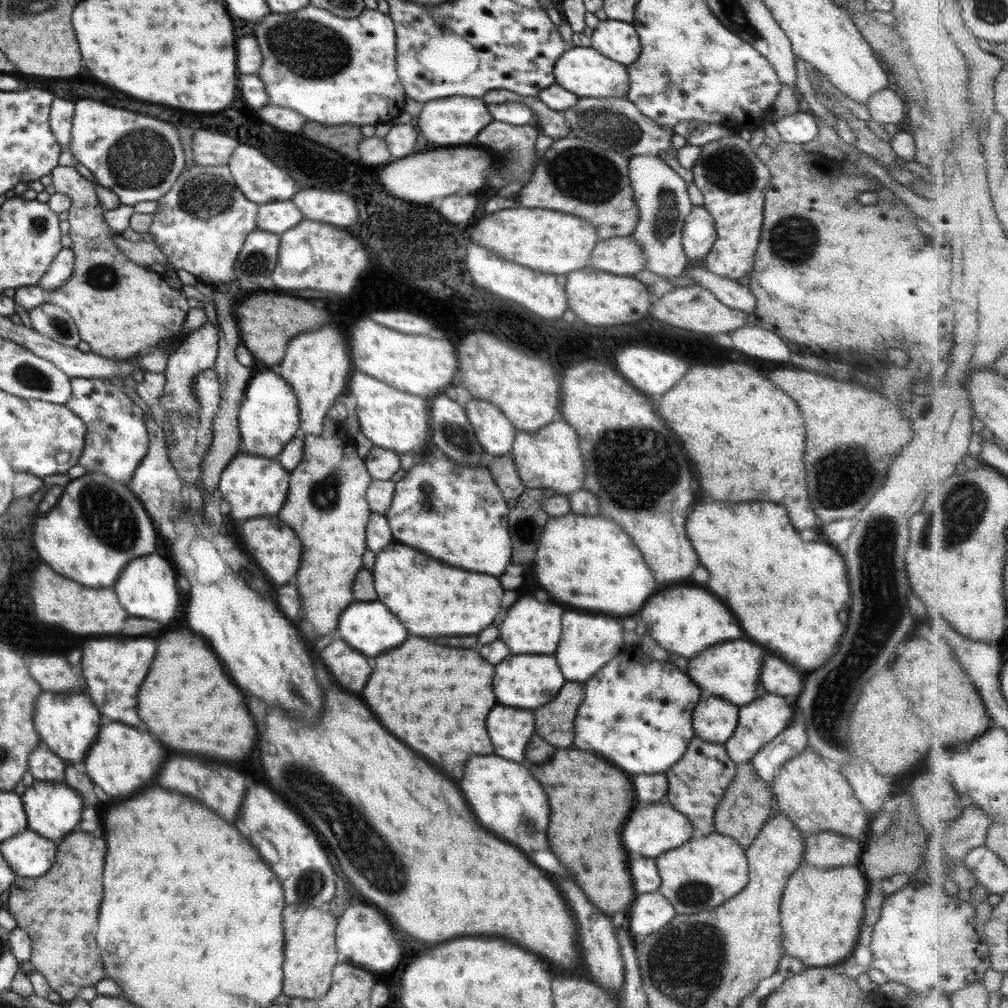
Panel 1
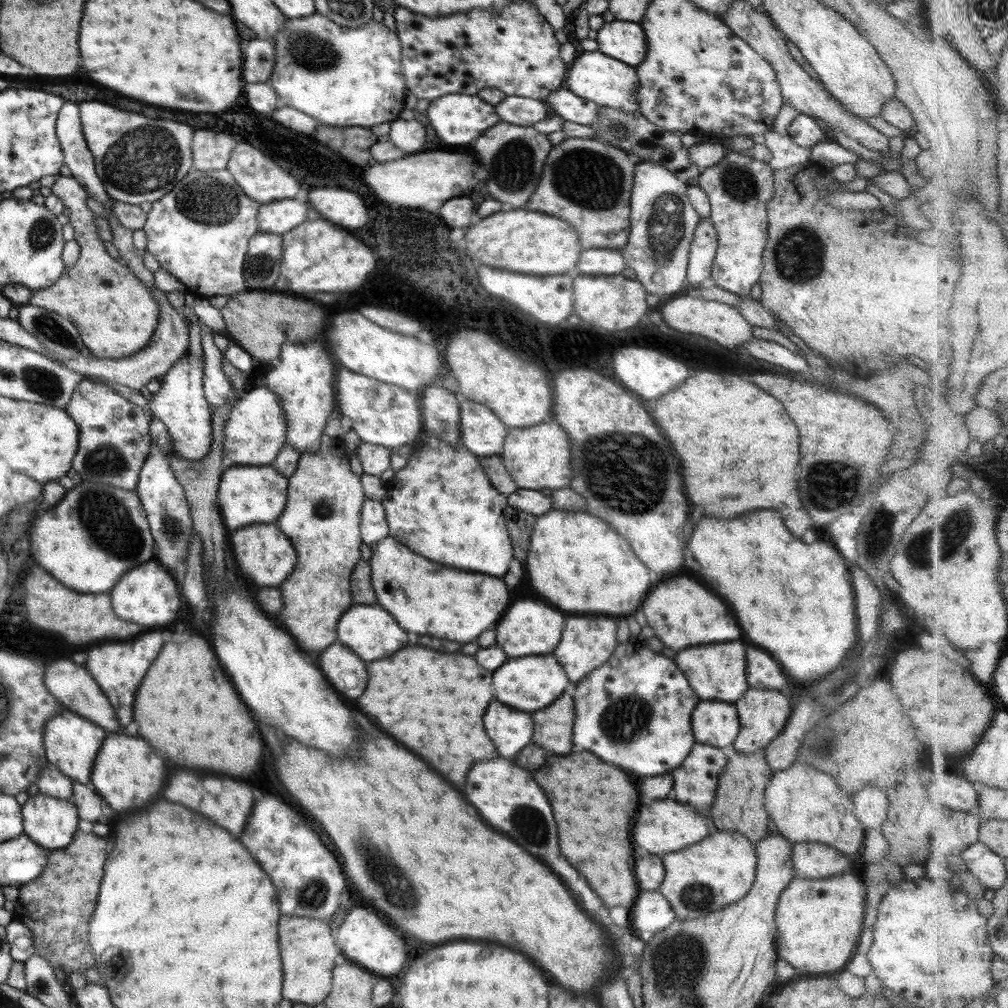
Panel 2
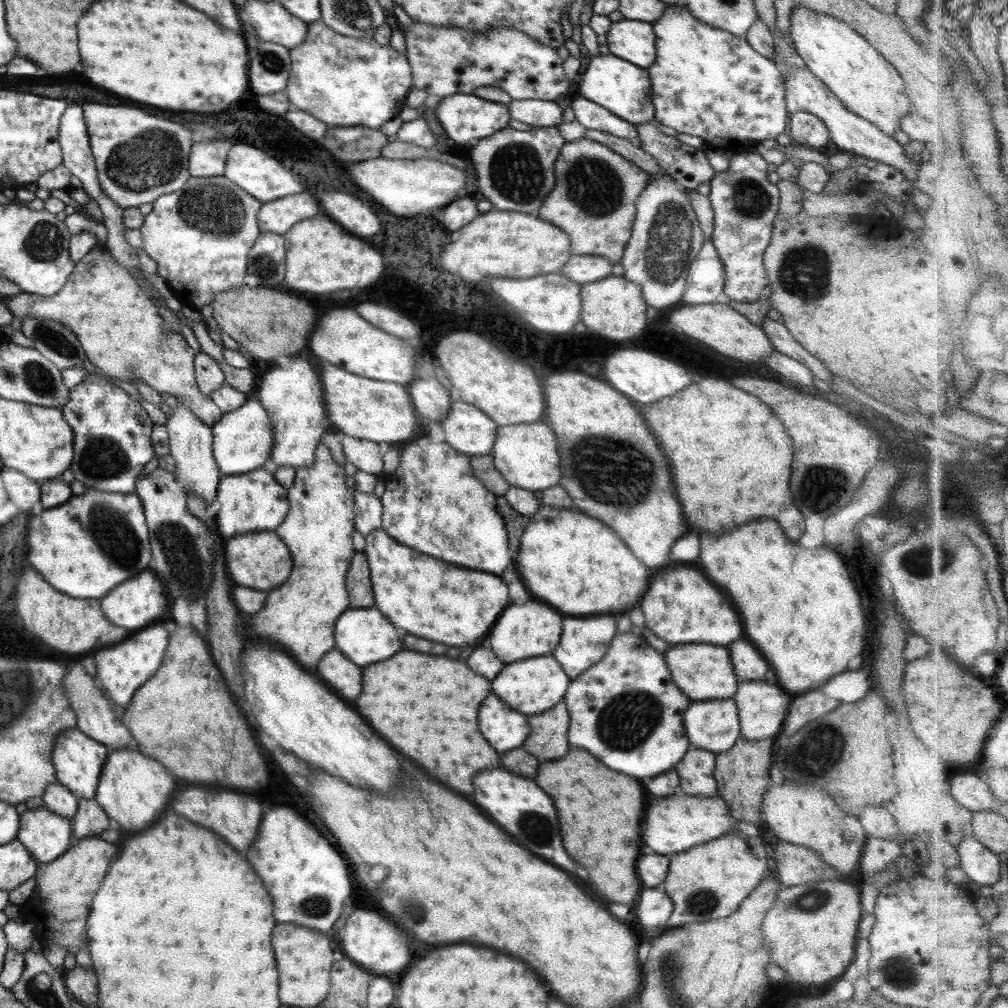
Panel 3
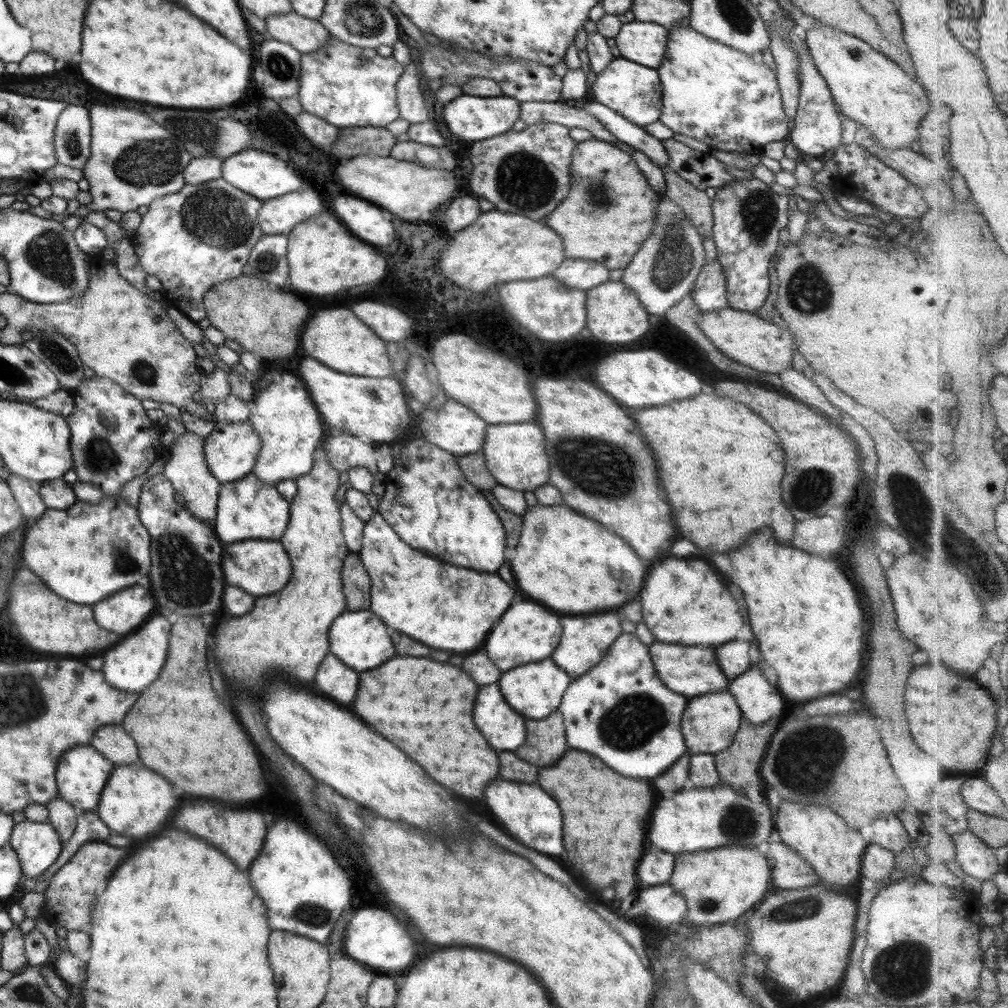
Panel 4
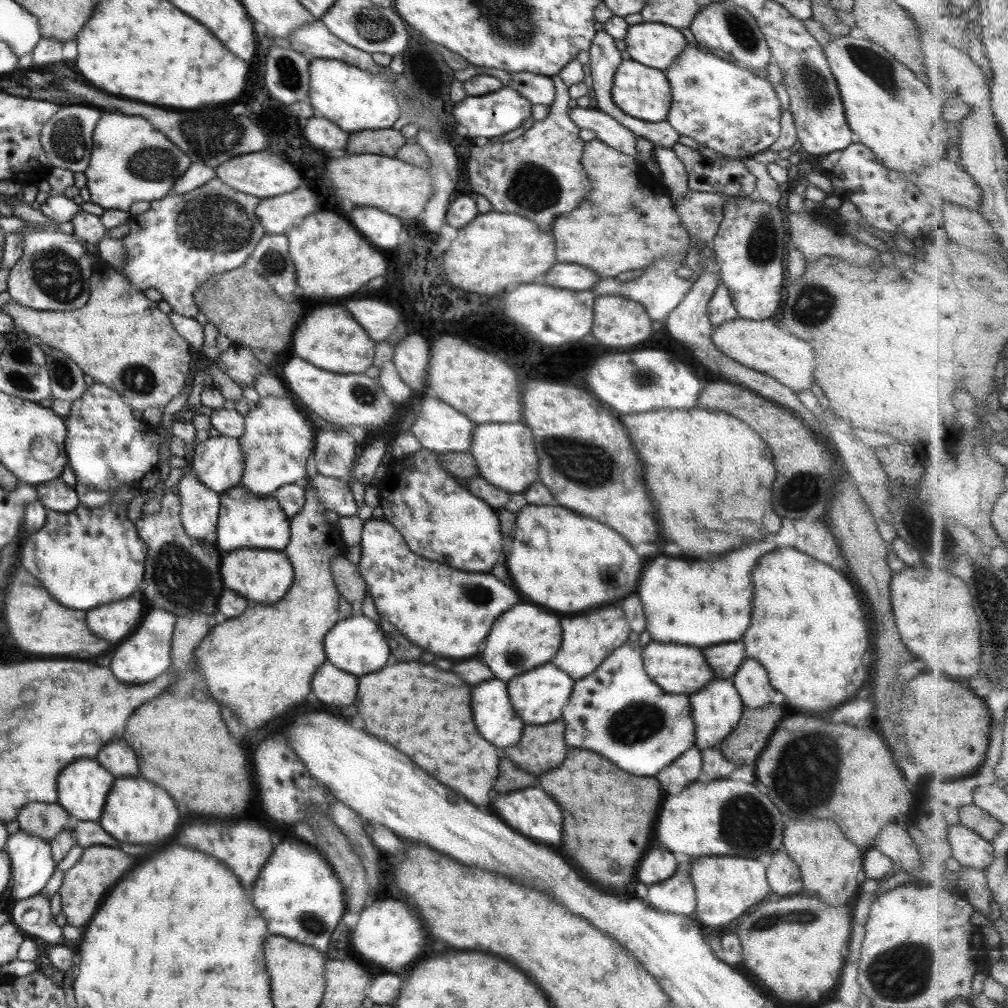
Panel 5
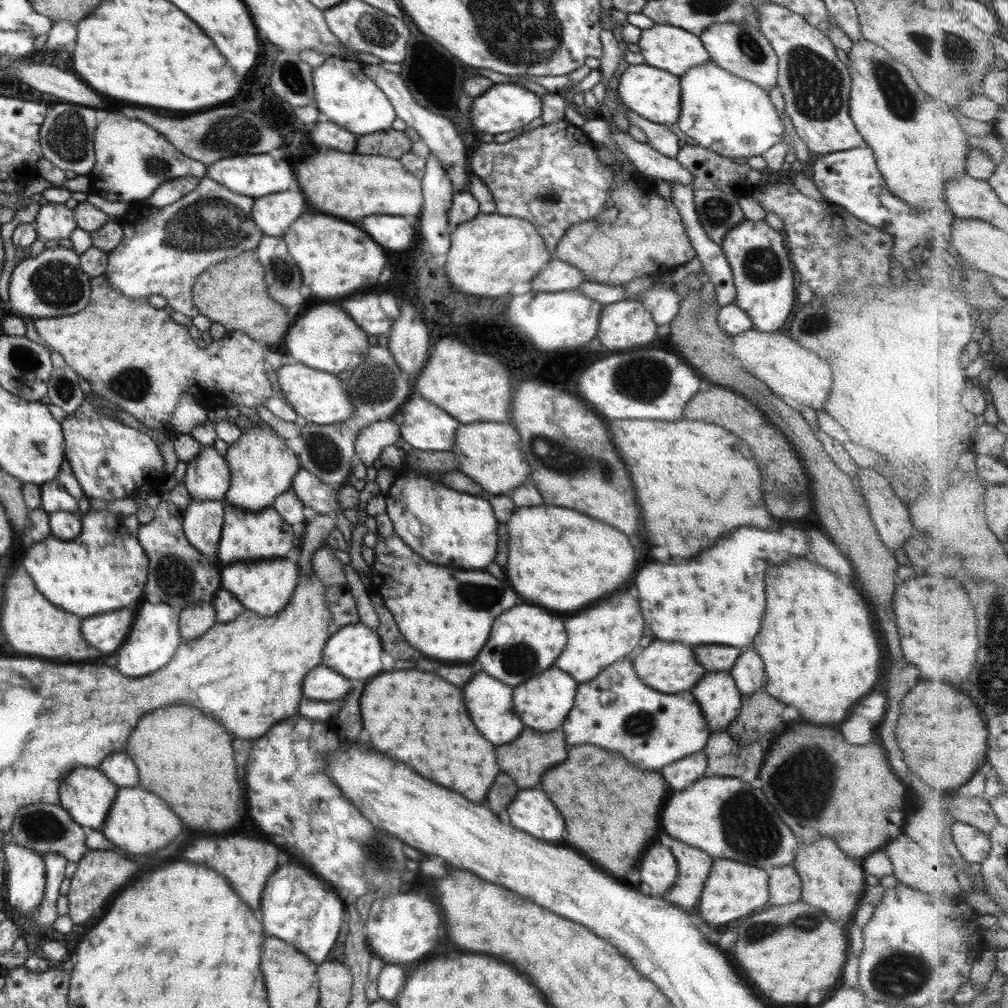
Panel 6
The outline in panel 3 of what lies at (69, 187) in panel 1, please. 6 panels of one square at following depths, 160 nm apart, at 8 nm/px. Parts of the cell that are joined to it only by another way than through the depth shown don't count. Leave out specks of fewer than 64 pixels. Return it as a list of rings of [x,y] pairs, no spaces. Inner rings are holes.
[[[103,244],[91,245],[91,248],[80,258],[71,269],[63,286],[53,296],[27,294],[20,292],[15,296],[5,296],[3,306],[17,318],[43,317],[55,322],[61,322],[67,330],[71,330],[89,362],[95,364],[101,372],[113,378],[134,384],[135,381],[147,383],[158,393],[167,392],[177,401],[185,403],[189,410],[203,424],[212,427],[223,416],[223,411],[211,400],[210,396],[201,394],[194,379],[194,351],[179,333],[167,333],[162,330],[162,320],[156,307],[147,300],[147,295],[137,285],[138,282],[116,260],[111,258],[109,251]]]

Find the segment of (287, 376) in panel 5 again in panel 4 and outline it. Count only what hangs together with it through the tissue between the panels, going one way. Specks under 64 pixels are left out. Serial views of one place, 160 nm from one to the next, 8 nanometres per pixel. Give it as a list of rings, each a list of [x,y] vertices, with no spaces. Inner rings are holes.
[[[305,358],[299,368],[293,368],[315,403],[323,422],[330,428],[358,436],[365,434],[375,445],[397,440],[411,422],[411,412],[406,405],[405,392],[396,377],[367,378],[359,375],[341,374]]]

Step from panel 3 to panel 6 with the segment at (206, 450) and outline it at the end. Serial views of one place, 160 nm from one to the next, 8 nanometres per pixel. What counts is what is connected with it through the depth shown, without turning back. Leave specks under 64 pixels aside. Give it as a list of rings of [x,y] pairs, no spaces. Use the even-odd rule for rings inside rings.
[[[190,498],[187,508],[182,510],[182,530],[187,543],[201,554],[210,559],[214,559],[216,548],[219,542],[223,518],[222,501],[218,500],[201,500]]]

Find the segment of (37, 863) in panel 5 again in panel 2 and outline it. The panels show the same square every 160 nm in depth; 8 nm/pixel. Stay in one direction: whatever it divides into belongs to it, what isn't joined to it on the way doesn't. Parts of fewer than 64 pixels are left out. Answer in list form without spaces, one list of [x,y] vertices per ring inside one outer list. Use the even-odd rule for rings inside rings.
[[[41,793],[24,802],[22,821],[23,833],[47,851],[67,846],[75,831],[82,826],[72,801]]]

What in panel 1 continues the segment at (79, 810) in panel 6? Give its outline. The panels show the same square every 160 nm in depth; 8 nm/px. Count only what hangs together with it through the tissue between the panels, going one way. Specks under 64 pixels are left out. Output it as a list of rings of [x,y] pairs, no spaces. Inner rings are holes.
[[[42,691],[34,700],[34,729],[43,746],[62,758],[66,765],[79,764],[84,754],[95,740],[97,731],[104,719],[85,693],[52,693]]]

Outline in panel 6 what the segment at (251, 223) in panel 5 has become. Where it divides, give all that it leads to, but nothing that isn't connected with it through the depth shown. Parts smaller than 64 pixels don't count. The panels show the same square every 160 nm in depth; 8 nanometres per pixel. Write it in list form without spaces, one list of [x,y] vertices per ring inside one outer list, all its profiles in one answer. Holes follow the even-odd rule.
[[[203,176],[191,192],[167,206],[155,208],[149,204],[145,206],[134,204],[131,210],[119,216],[122,239],[112,251],[108,252],[104,274],[114,291],[119,291],[125,296],[144,299],[153,294],[163,296],[167,306],[173,311],[187,318],[193,318],[198,312],[192,301],[192,286],[199,274],[226,258],[253,251],[258,245],[263,234],[251,218],[253,201],[252,198],[235,194],[227,190],[227,187]]]

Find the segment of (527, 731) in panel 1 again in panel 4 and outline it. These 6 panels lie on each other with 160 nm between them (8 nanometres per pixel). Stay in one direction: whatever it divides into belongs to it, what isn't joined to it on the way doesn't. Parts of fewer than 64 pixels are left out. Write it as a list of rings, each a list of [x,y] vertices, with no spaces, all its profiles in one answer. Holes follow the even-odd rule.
[[[497,684],[483,686],[473,708],[473,722],[495,750],[515,750],[525,740],[525,718],[517,716],[499,694]]]

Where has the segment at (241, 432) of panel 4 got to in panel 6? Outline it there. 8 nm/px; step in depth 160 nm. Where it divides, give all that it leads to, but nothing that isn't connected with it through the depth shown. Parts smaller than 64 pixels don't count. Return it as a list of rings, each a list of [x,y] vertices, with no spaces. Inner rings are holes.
[[[202,446],[189,462],[183,477],[190,498],[223,501],[230,485],[230,470],[213,446]]]

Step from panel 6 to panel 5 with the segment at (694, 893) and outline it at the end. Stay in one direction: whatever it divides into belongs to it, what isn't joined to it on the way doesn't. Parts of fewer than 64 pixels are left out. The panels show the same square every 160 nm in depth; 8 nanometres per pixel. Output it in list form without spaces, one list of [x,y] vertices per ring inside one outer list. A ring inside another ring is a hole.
[[[680,857],[673,876],[652,885],[642,902],[659,912],[692,916],[696,902],[690,876],[688,876],[690,862],[691,858]]]

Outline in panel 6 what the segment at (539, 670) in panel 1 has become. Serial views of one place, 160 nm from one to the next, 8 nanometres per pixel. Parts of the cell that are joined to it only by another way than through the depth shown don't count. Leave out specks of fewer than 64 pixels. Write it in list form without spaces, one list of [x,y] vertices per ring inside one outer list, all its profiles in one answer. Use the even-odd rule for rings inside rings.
[[[551,666],[541,674],[536,674],[527,682],[519,683],[513,690],[513,710],[519,714],[519,720],[525,727],[529,726],[537,732],[549,732],[559,728],[564,718],[568,716],[568,710],[574,701],[576,686],[578,683],[567,673]]]

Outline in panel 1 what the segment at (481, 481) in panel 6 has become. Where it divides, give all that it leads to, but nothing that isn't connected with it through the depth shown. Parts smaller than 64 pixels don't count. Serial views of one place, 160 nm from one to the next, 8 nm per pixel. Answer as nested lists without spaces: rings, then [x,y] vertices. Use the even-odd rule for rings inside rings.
[[[565,422],[546,424],[534,433],[516,431],[509,453],[518,477],[527,489],[551,488],[555,494],[567,496],[583,486],[585,468],[577,446],[577,434]]]

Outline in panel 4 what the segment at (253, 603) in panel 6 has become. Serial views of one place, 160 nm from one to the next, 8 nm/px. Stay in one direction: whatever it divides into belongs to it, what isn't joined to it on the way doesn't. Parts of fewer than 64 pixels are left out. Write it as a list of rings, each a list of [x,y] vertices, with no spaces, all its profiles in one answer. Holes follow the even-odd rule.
[[[249,539],[227,544],[223,550],[225,554],[222,558],[225,564],[221,560],[221,570],[225,584],[237,586],[251,596],[260,597],[263,594],[274,593],[283,588],[283,584],[290,579],[292,570],[290,560],[279,541]]]

